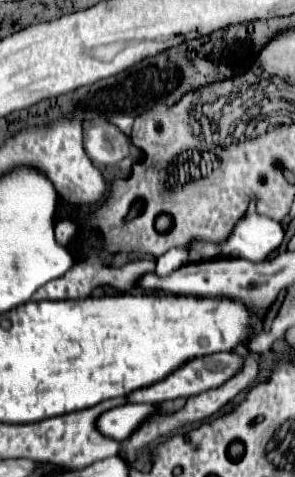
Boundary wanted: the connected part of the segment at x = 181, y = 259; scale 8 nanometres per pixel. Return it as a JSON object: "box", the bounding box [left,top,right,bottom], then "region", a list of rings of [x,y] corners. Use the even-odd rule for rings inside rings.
{"box":[155,247,187,277],"region":[[[173,247],[173,249],[169,249],[167,253],[163,253],[163,255],[157,259],[157,269],[155,269],[155,273],[161,275],[161,277],[165,277],[165,275],[169,275],[171,271],[175,271],[177,267],[185,265],[185,263],[187,263],[185,253],[183,253],[179,247]]]}

